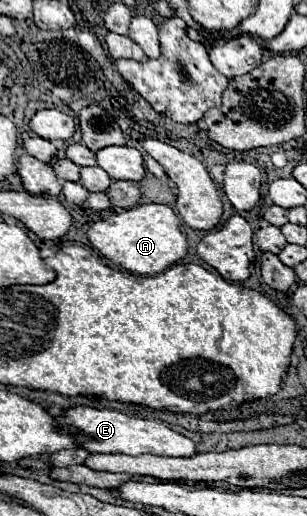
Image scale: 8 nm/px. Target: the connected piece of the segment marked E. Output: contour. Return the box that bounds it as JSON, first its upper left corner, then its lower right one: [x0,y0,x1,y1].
[57,406,195,456]

